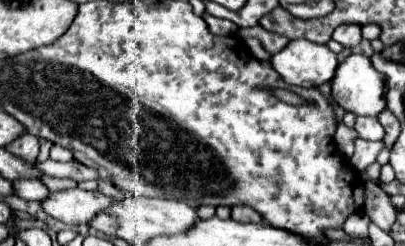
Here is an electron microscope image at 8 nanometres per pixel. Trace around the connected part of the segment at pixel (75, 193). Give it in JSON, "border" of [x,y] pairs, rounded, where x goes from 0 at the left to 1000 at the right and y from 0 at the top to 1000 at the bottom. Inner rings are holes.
{"border":[[[168,764],[168,772],[148,772],[148,780],[123,780],[104,813],[104,854],[119,878],[128,878],[168,919],[193,919],[193,911],[212,911],[242,862],[262,854],[277,821],[281,821],[281,805],[267,805],[247,780]]]}

